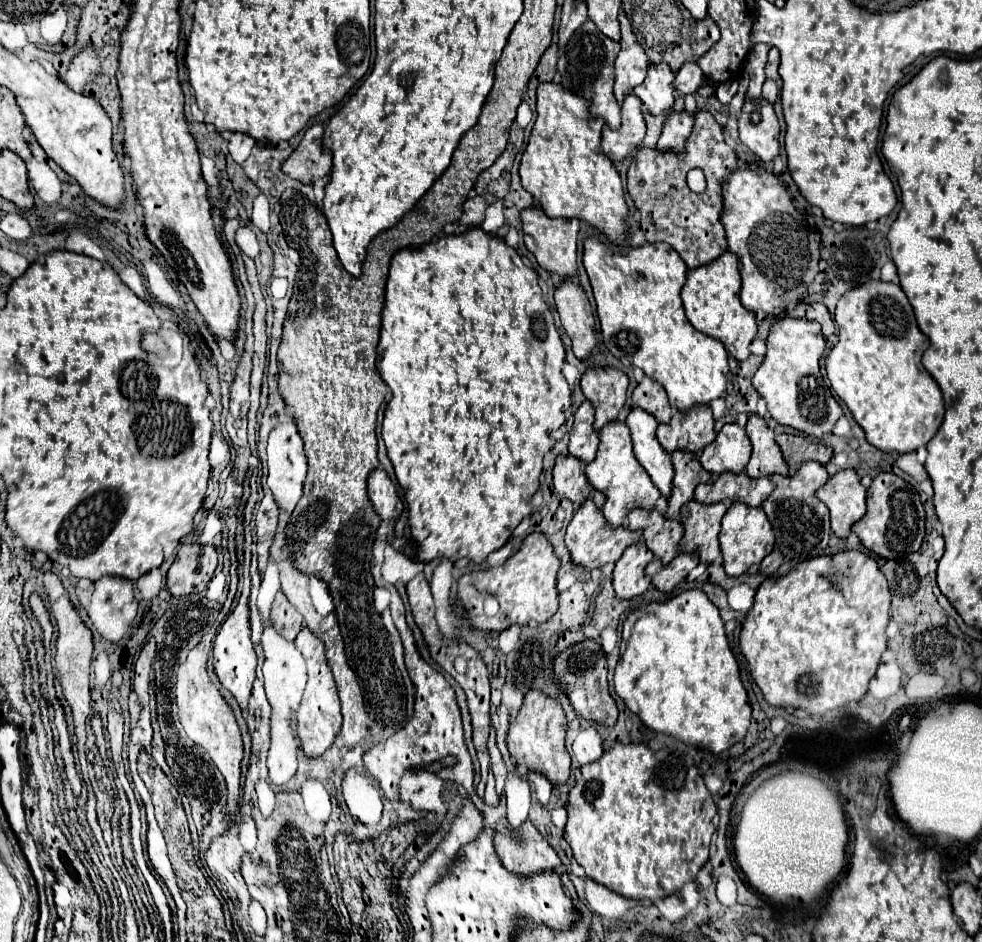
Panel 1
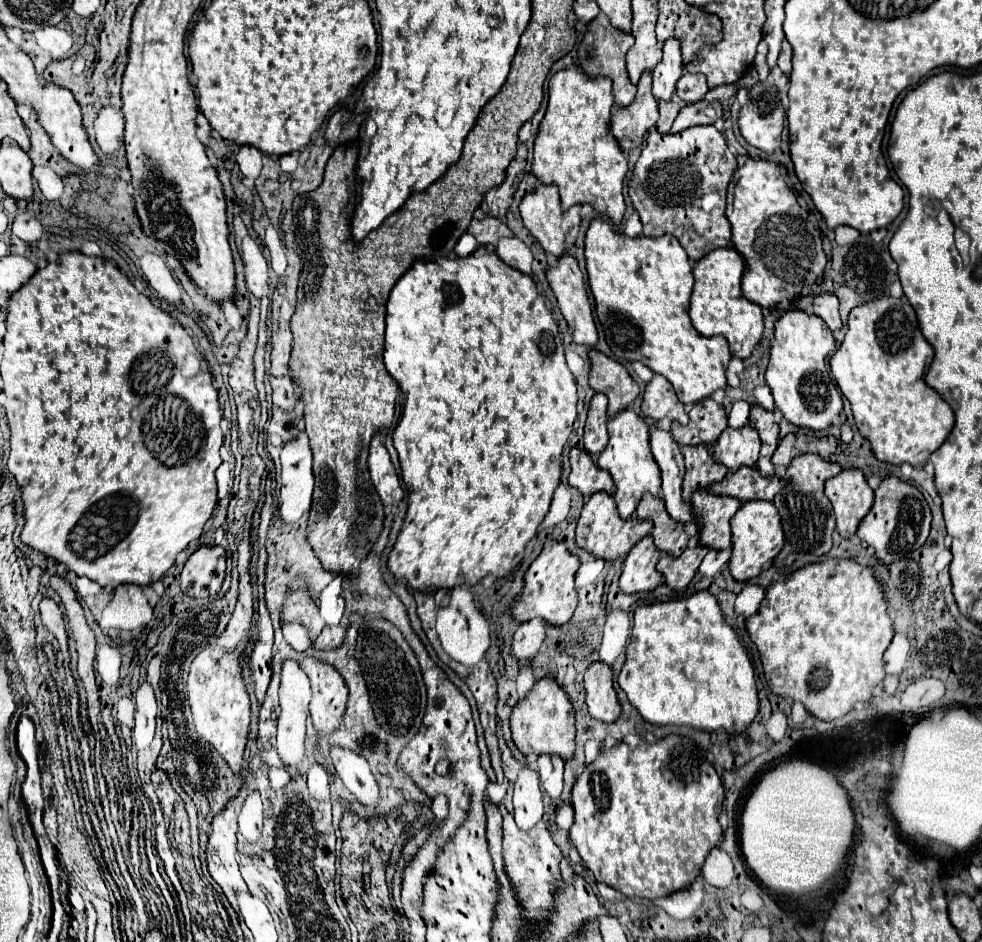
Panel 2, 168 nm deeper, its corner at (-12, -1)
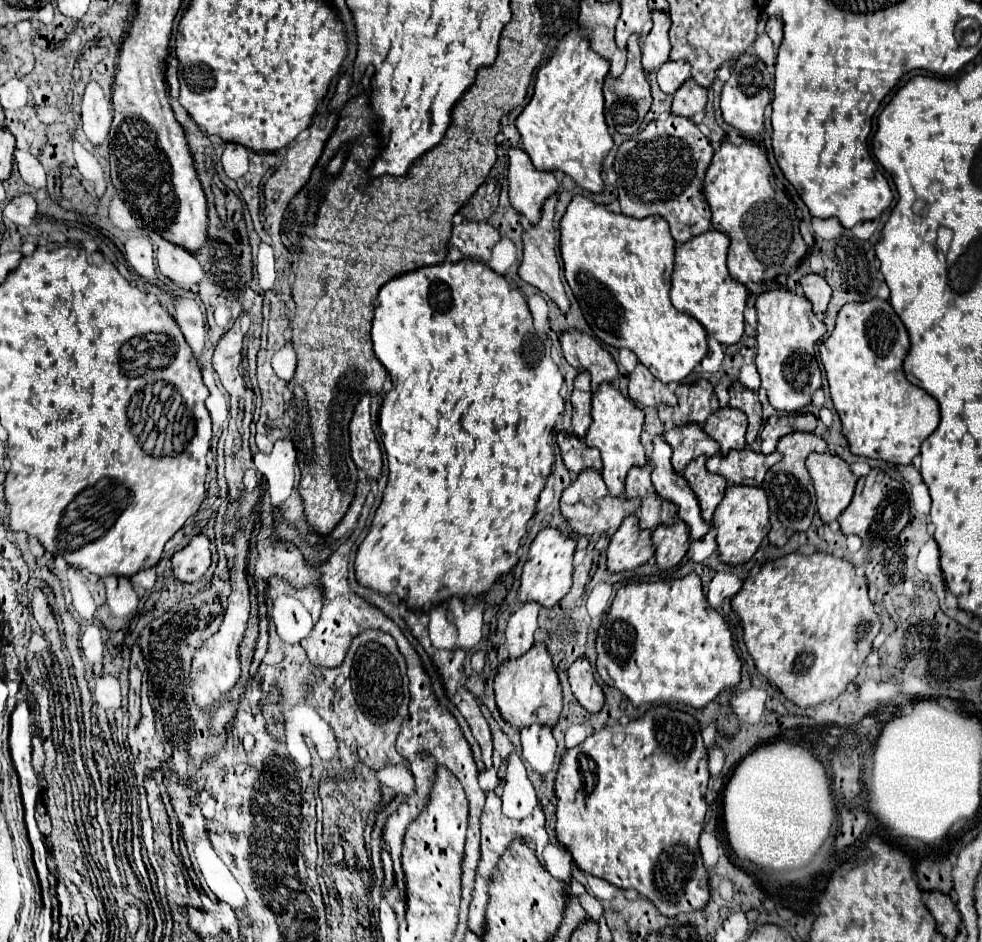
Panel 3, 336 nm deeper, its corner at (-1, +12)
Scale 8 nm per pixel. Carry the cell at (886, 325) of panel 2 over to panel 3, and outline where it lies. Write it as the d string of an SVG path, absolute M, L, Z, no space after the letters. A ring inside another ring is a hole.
M889 300L845 304L833 334L819 346L831 398L843 422L843 434L857 456L911 464L921 442L939 426L939 404L923 388L907 382L903 360L909 352L909 334Z

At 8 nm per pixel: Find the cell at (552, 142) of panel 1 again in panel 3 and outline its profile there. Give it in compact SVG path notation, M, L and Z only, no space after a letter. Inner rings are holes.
M579 30L567 34L557 44L553 58L539 68L533 98L515 122L521 134L521 146L535 168L545 172L559 170L593 194L605 190L601 168L605 156L613 148L613 138L605 124L601 92L607 72L609 62L589 48L587 38Z

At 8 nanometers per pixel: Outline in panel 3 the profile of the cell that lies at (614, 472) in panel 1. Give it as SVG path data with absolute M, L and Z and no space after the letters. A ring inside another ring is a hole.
M601 384L599 392L593 394L593 424L585 436L585 444L589 448L597 448L603 460L603 480L609 488L611 496L619 496L625 490L625 476L633 466L645 466L647 456L641 444L641 428L643 428L643 410L637 408L629 398L625 398L611 384Z

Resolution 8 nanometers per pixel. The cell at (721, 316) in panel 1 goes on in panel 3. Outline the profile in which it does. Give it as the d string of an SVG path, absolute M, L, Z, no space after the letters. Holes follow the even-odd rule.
M709 230L701 236L691 238L681 244L675 252L675 270L671 278L671 302L677 310L697 318L707 334L721 344L735 344L743 336L743 310L747 300L747 290L743 284L735 282L727 272L727 250L729 236L719 230Z

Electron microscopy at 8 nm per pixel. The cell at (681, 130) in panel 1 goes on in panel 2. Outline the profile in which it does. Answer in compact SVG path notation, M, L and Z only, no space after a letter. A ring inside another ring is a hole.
M696 101L692 105L686 105L674 125L672 125L672 133L678 133L686 127L694 127L694 125L712 125L714 121L718 121L722 117L722 107L712 103L712 101Z

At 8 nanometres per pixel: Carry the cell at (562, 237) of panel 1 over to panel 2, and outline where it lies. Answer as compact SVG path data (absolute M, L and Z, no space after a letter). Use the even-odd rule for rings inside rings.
M538 185L532 193L526 193L520 201L520 215L526 225L526 229L538 239L542 249L554 257L560 257L566 249L570 249L576 241L578 229L580 229L580 217L578 217L578 205L564 211L560 207L560 195L556 185Z

